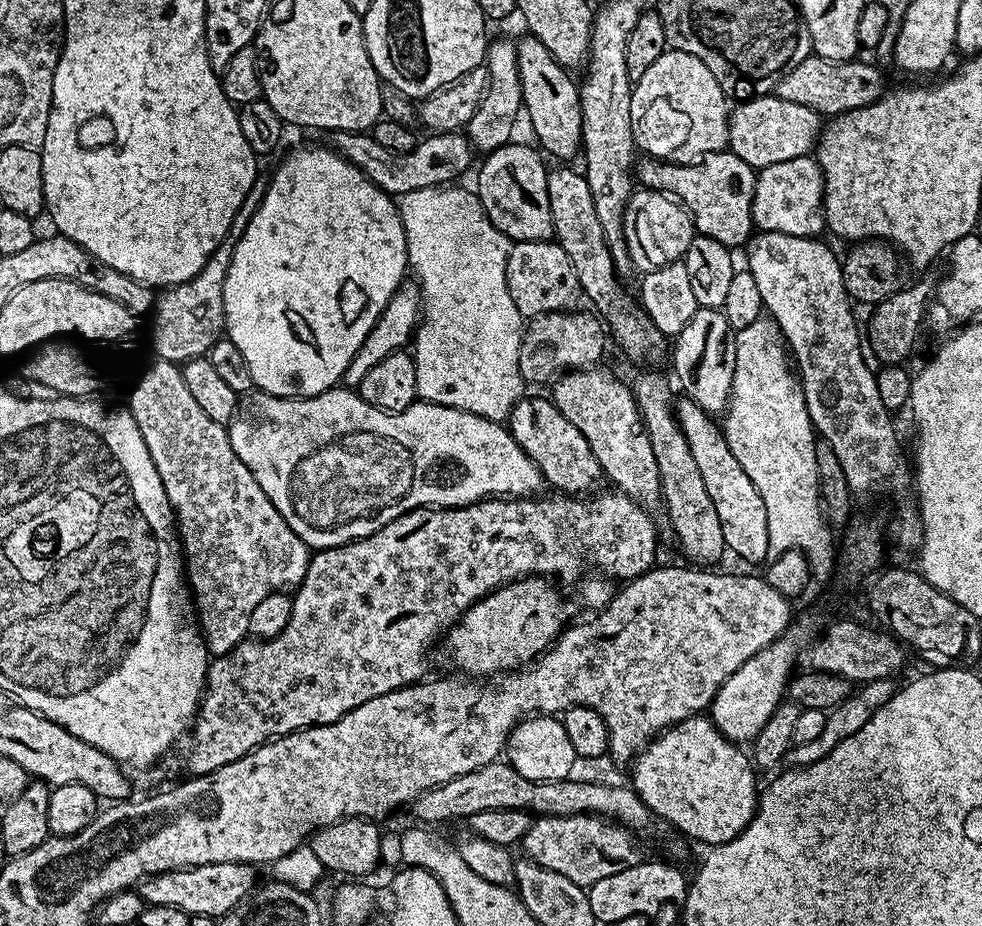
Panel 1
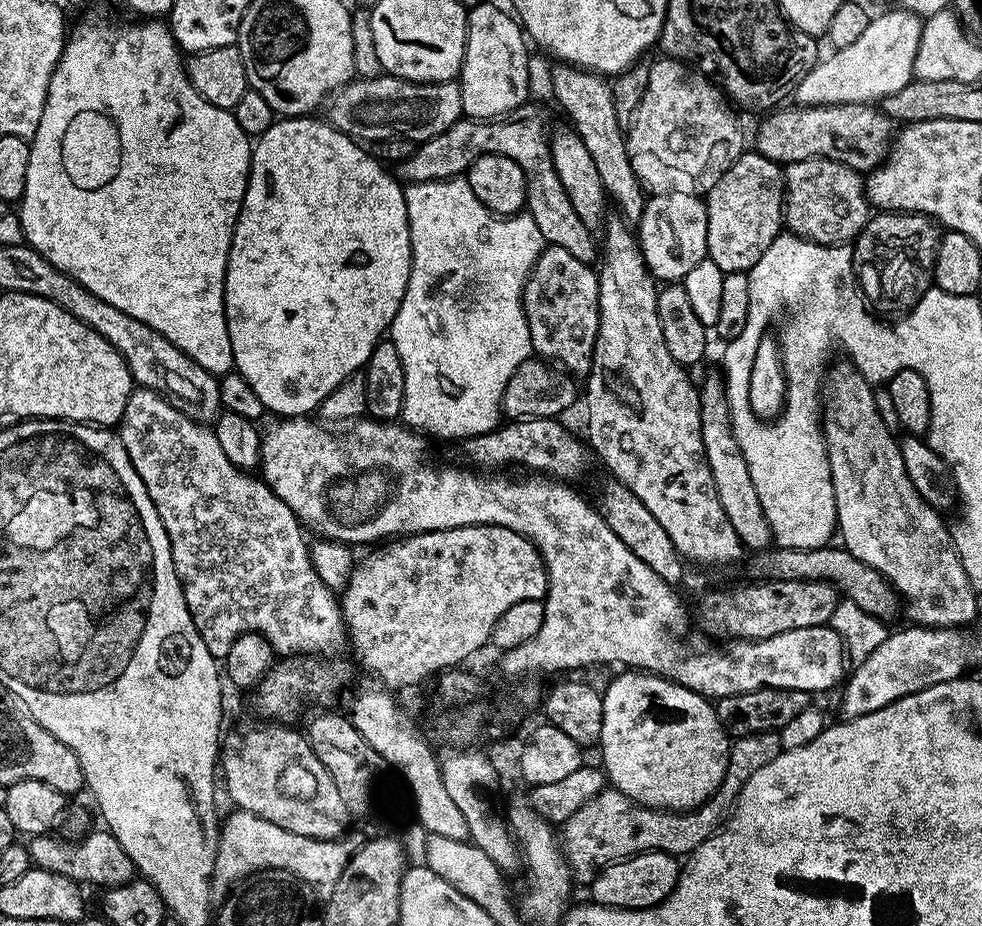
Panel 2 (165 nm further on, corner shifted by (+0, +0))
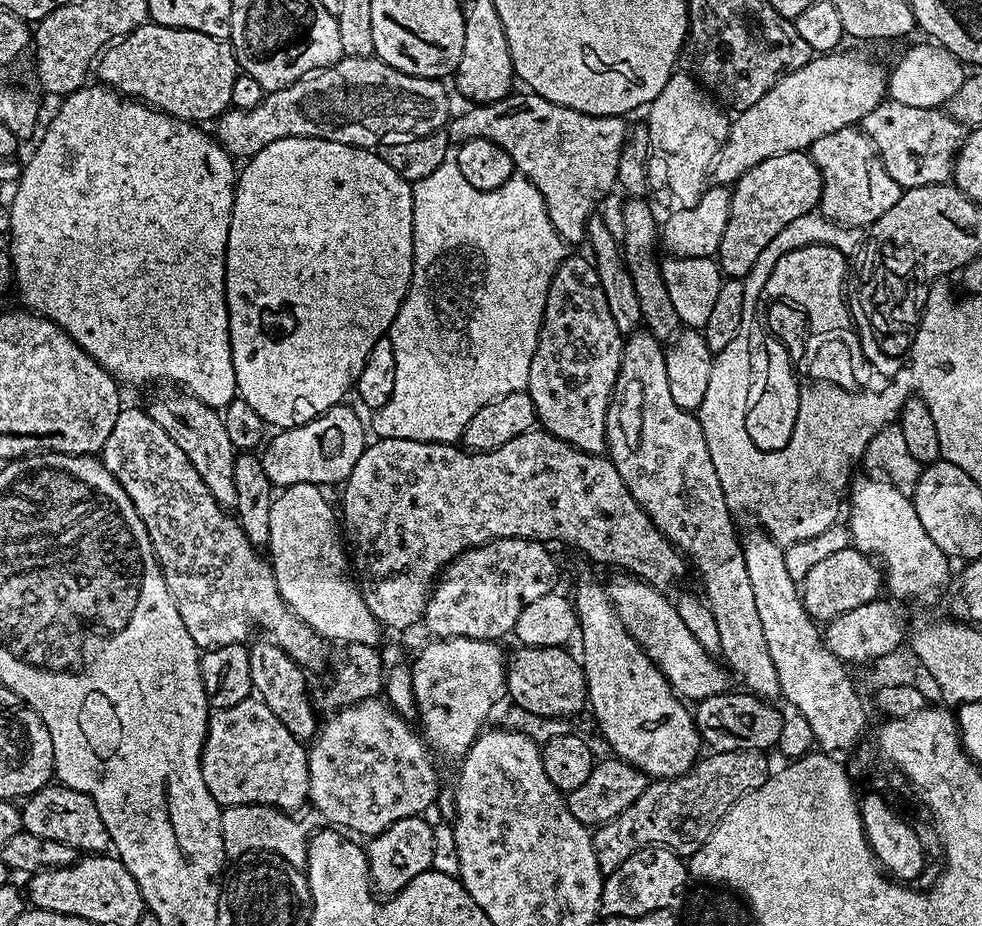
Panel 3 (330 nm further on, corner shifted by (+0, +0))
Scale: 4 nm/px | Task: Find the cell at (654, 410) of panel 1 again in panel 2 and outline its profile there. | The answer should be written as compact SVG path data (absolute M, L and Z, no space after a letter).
M612 214L603 221L602 235L602 260L604 265L599 265L600 289L598 290L598 306L600 307L600 321L598 322L598 338L594 342L594 354L592 355L592 368L589 370L586 383L588 383L588 436L587 443L591 451L600 455L600 460L612 471L611 475L620 483L626 485L632 493L658 518L662 530L670 534L670 542L681 554L685 561L693 560L696 564L736 564L746 556L746 549L741 544L734 526L730 526L730 518L726 518L726 510L722 510L722 502L718 502L718 490L714 490L714 478L710 474L710 466L706 462L706 454L702 446L702 430L700 429L700 393L697 385L687 376L685 365L674 362L670 358L670 350L666 350L666 338L662 338L662 322L658 322L658 291L657 281L654 279L648 267L644 264L644 255L640 253L640 243L627 220L619 215Z

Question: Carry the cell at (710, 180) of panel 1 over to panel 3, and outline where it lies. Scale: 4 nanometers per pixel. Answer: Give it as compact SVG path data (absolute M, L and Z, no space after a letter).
M807 151L787 152L750 166L730 188L730 218L722 234L718 263L721 273L728 278L743 278L750 274L758 254L770 246L770 241L794 218L816 212L822 194L822 174L814 166Z

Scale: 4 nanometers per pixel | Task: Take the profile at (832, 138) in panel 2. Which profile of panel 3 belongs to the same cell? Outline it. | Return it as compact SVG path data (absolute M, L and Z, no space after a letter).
M886 98L862 121L862 131L874 142L878 154L884 159L886 174L900 184L901 189L917 188L927 184L946 184L953 179L956 166L956 155L964 144L966 135L965 125L959 124L953 116L940 108L922 109L921 107L906 106L905 103Z

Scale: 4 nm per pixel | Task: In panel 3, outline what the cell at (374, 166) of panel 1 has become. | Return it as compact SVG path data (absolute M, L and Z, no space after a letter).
M516 90L498 102L477 104L461 116L451 117L446 131L449 141L456 146L474 138L486 138L502 146L510 154L513 169L544 196L546 214L550 214L554 230L558 230L565 245L572 246L585 243L587 222L597 211L596 203L617 187L620 147L630 131L624 123L619 116L582 114L558 106L537 92Z

